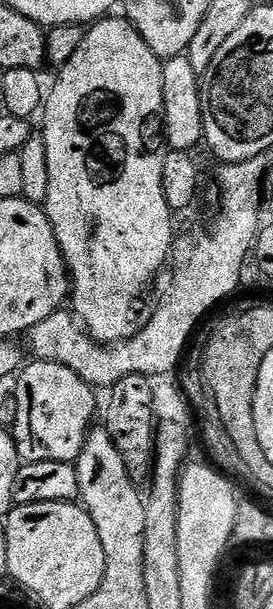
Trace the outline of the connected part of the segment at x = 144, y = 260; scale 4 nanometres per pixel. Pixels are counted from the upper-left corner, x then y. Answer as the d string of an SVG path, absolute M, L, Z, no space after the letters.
M103 17L97 22L93 24L87 30L86 36L84 37L84 41L80 45L80 49L76 49L76 53L72 53L72 57L67 63L61 67L61 69L57 72L58 80L54 83L54 88L49 88L48 94L44 99L44 106L40 112L42 119L42 127L40 127L40 133L44 137L44 149L48 149L48 197L46 198L46 202L44 204L44 210L46 212L46 216L50 218L50 224L54 226L54 232L56 233L56 241L60 245L60 249L62 250L62 256L66 259L66 267L70 270L70 278L72 280L72 286L70 288L70 297L69 302L71 304L74 303L74 307L72 306L73 314L76 316L79 323L85 327L88 334L90 334L96 342L109 345L111 343L122 343L125 339L131 339L133 335L136 333L140 333L140 329L144 329L144 325L146 324L148 318L148 311L145 311L146 307L146 294L150 291L150 286L154 283L154 278L158 275L158 270L161 269L162 266L166 263L166 258L171 258L172 248L175 246L174 243L174 219L175 216L172 214L170 210L170 206L168 205L168 201L166 200L164 193L164 161L166 160L166 156L168 154L168 144L166 141L166 136L164 134L164 105L166 102L164 101L164 77L162 76L162 65L163 60L158 58L156 53L152 53L152 49L148 49L148 45L144 41L144 37L140 37L140 33L137 29L130 24L129 18L122 17L122 19L114 19L115 17Z

